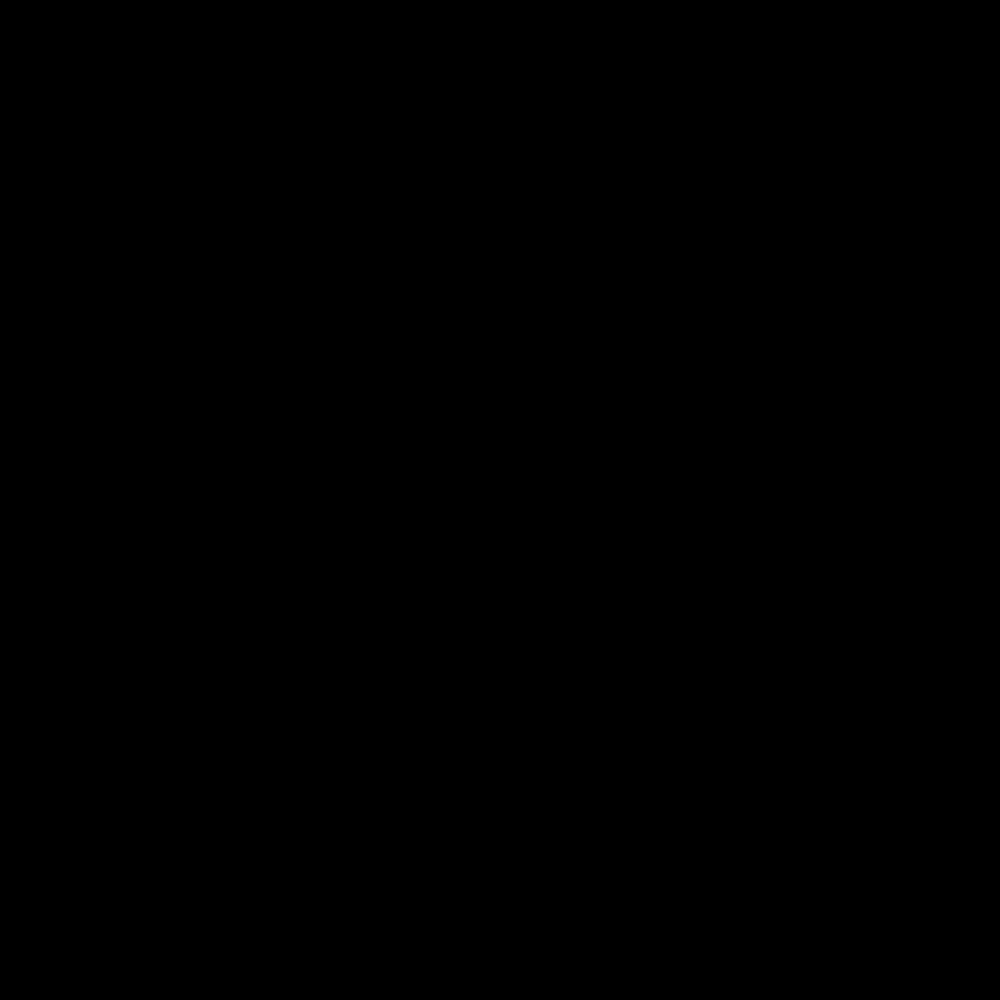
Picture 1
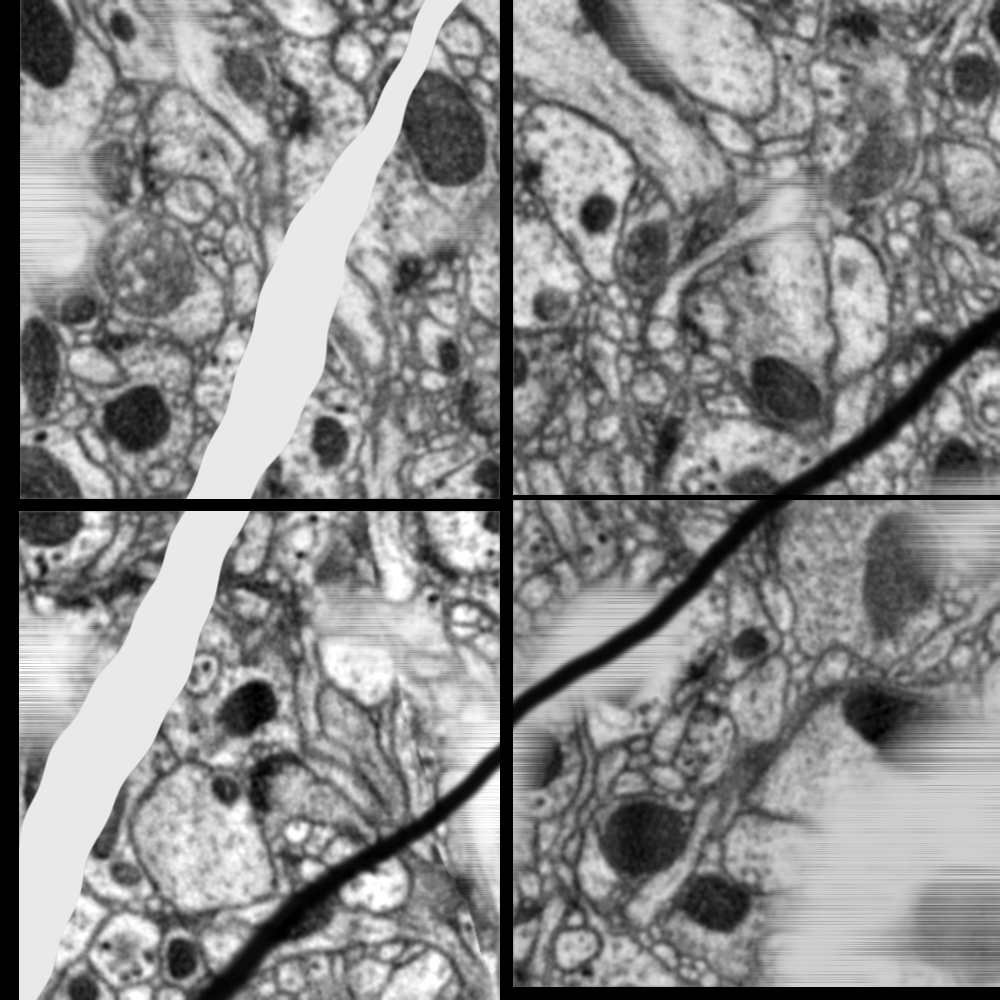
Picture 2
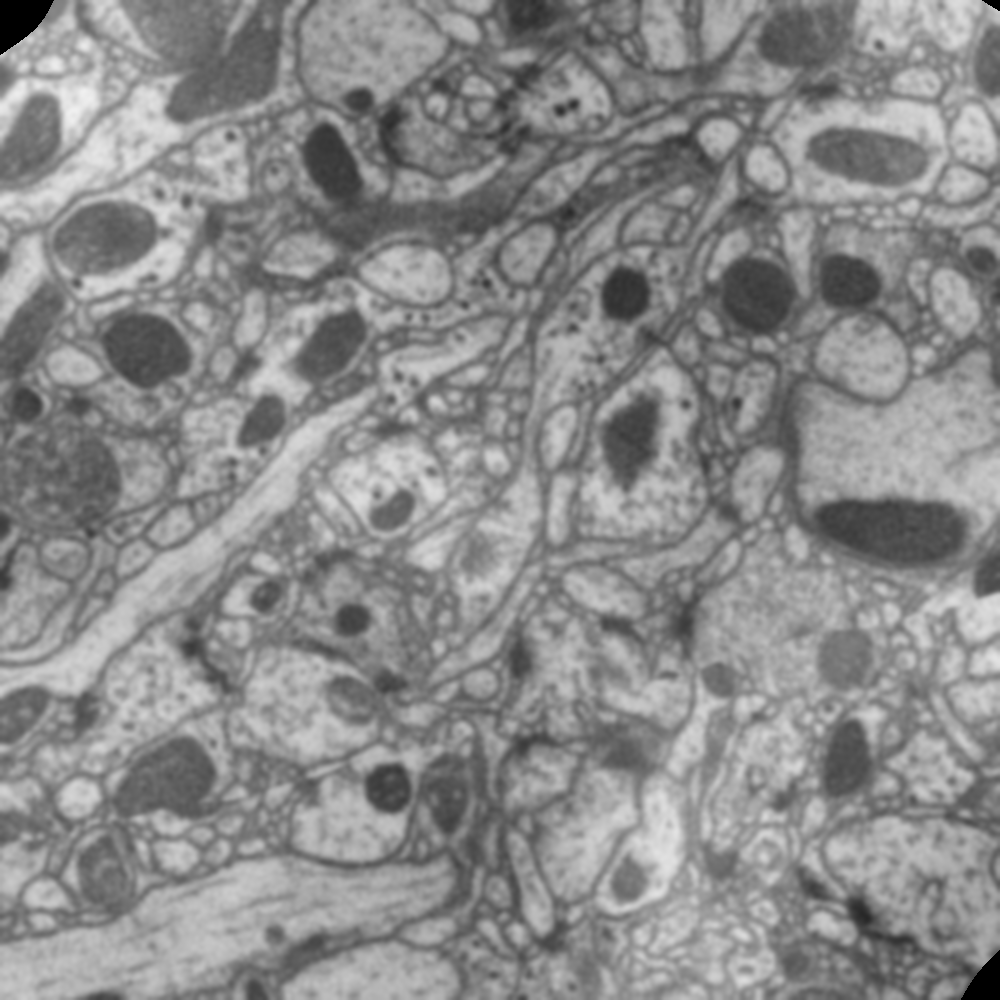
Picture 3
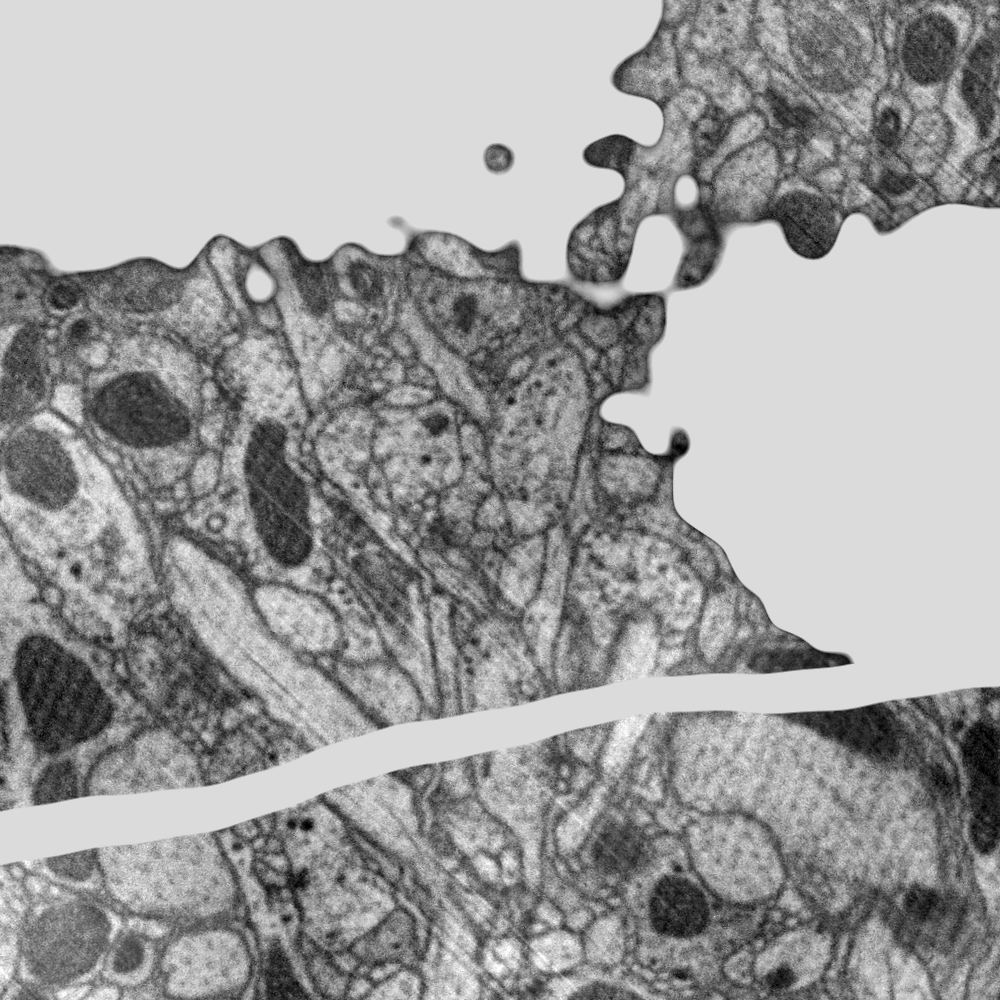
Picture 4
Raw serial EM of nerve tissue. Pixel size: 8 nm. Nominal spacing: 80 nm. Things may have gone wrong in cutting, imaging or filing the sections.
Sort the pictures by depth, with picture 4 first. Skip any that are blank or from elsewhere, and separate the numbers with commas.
4, 3, 2

